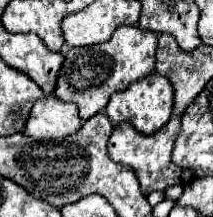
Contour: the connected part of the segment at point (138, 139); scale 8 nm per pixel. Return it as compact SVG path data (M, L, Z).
M171 118L161 130L153 132L153 134L141 134L137 132L129 122L121 122L111 138L109 138L109 156L113 162L119 162L119 164L125 164L125 166L131 166L137 174L137 180L141 184L141 192L147 196L149 192L153 190L167 190L169 186L173 184L185 184L187 182L187 172L185 168L177 166L173 160L171 160L171 152L173 152L173 144L175 144L175 138L181 130L181 122L179 118Z

